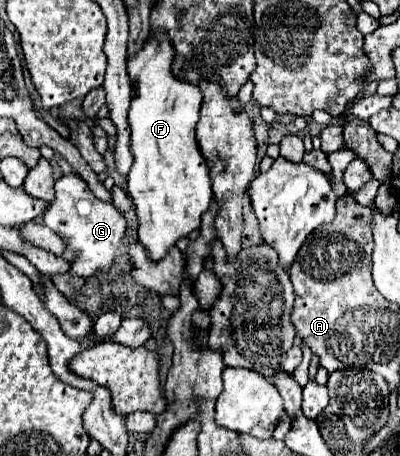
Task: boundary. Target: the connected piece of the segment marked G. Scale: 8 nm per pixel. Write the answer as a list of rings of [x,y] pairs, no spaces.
[[[64,175],[56,181],[56,199],[44,213],[44,225],[60,235],[66,245],[66,253],[60,257],[70,261],[70,273],[82,279],[106,273],[114,265],[116,251],[126,235],[124,215],[106,201],[100,201],[78,175]]]

